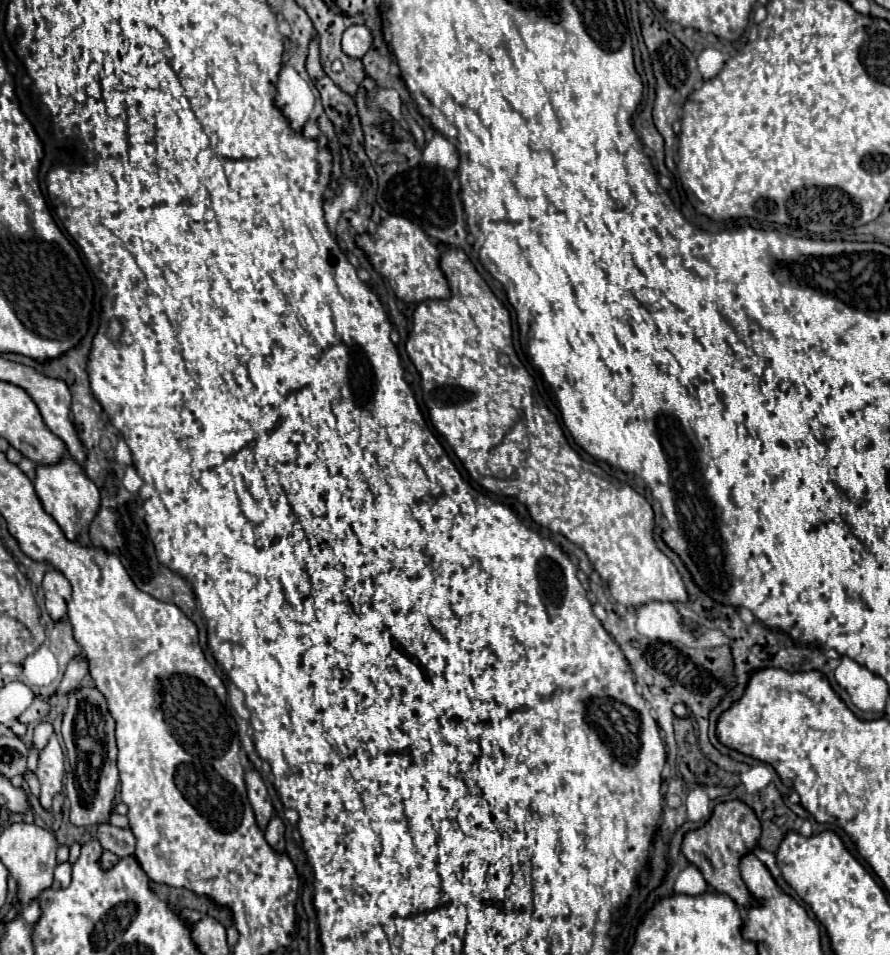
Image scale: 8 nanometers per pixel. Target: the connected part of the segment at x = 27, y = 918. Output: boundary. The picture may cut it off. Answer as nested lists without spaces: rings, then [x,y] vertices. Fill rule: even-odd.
[[[34,900],[34,902],[30,902],[24,910],[22,910],[22,918],[24,918],[24,922],[26,924],[30,924],[30,926],[36,926],[38,924],[38,920],[40,920],[40,906],[38,906],[38,902]]]

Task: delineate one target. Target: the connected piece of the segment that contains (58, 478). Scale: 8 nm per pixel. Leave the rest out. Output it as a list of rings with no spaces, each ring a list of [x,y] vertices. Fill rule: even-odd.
[[[66,456],[62,462],[54,466],[38,466],[36,480],[34,480],[36,494],[44,506],[44,510],[60,524],[64,536],[68,540],[78,540],[80,536],[90,532],[90,526],[100,512],[100,490],[98,486],[84,474],[82,466],[72,458]]]

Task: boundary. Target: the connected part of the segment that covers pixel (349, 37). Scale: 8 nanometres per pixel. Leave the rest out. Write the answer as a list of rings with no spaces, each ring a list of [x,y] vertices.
[[[350,26],[342,38],[342,50],[352,58],[362,58],[372,46],[374,34],[368,26]]]

